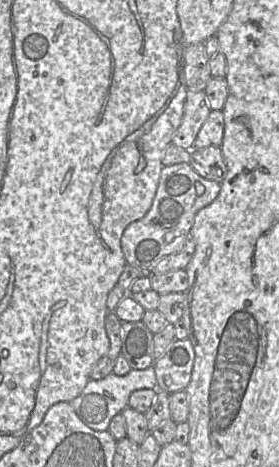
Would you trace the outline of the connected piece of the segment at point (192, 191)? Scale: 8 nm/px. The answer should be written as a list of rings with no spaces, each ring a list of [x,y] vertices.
[[[190,163],[164,166],[151,208],[146,215],[129,224],[121,237],[121,248],[127,264],[151,269],[163,257],[180,251],[190,233],[196,214],[219,195],[221,184],[208,180]]]

